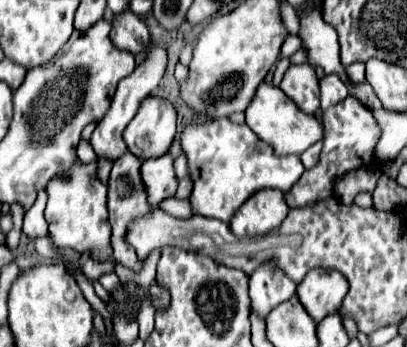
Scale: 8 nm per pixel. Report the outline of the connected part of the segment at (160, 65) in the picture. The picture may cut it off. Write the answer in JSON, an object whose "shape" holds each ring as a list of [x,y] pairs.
{"shape":[[[152,46],[152,50],[146,54],[144,62],[128,78],[120,80],[120,84],[116,88],[116,94],[112,98],[110,110],[98,122],[98,126],[96,126],[96,130],[92,132],[92,138],[90,138],[90,144],[92,144],[92,148],[94,148],[94,152],[96,152],[98,158],[106,158],[106,160],[114,162],[114,160],[118,160],[128,150],[126,144],[124,144],[124,140],[122,140],[122,132],[130,124],[130,120],[134,118],[134,114],[138,110],[138,102],[144,100],[158,86],[164,70],[166,70],[166,52],[160,50],[160,48],[156,48],[156,46]]]}

